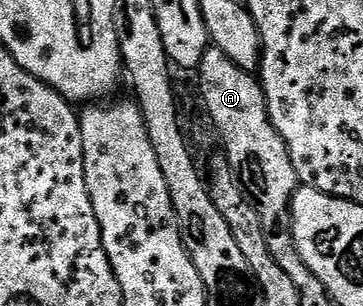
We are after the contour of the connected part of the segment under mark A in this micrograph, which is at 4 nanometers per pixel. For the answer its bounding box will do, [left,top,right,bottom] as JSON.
[196,46,300,230]

